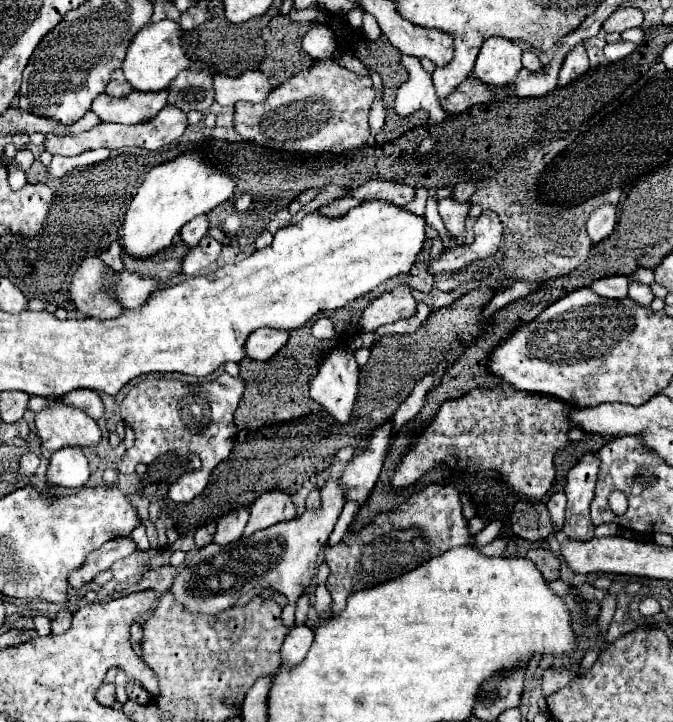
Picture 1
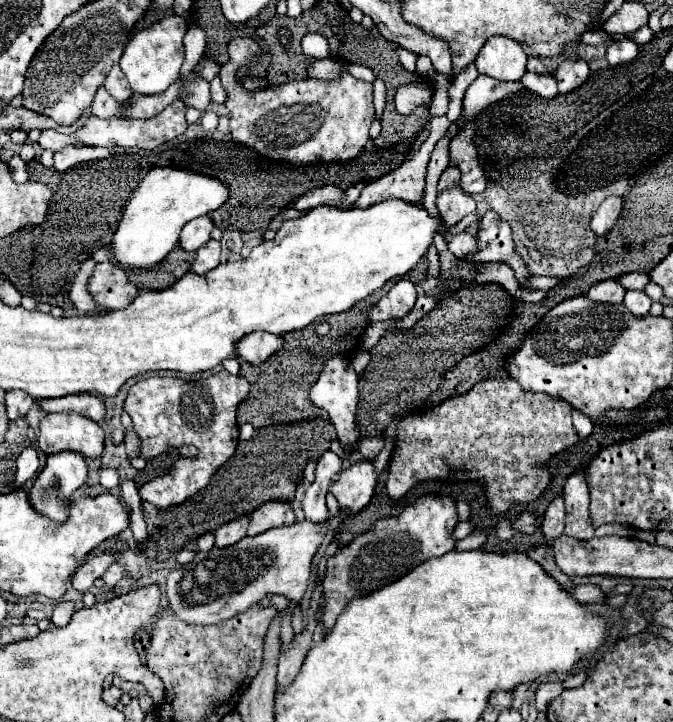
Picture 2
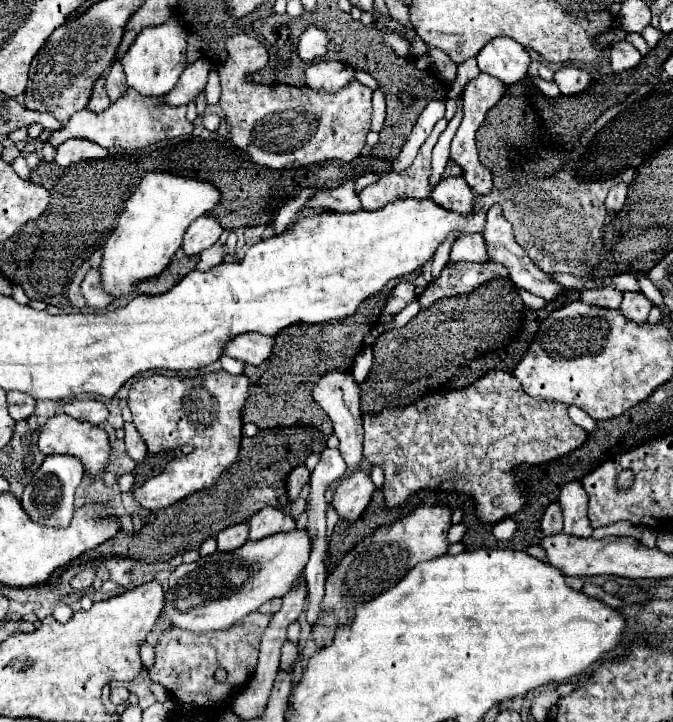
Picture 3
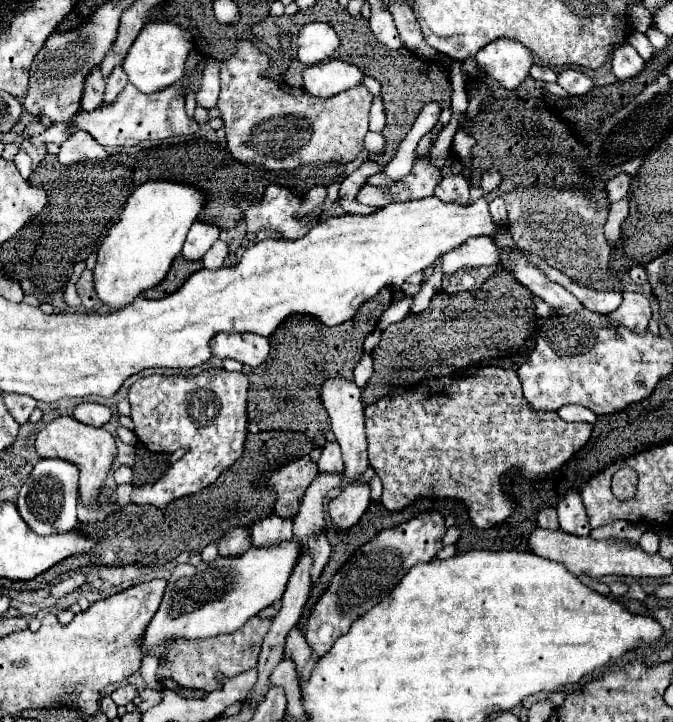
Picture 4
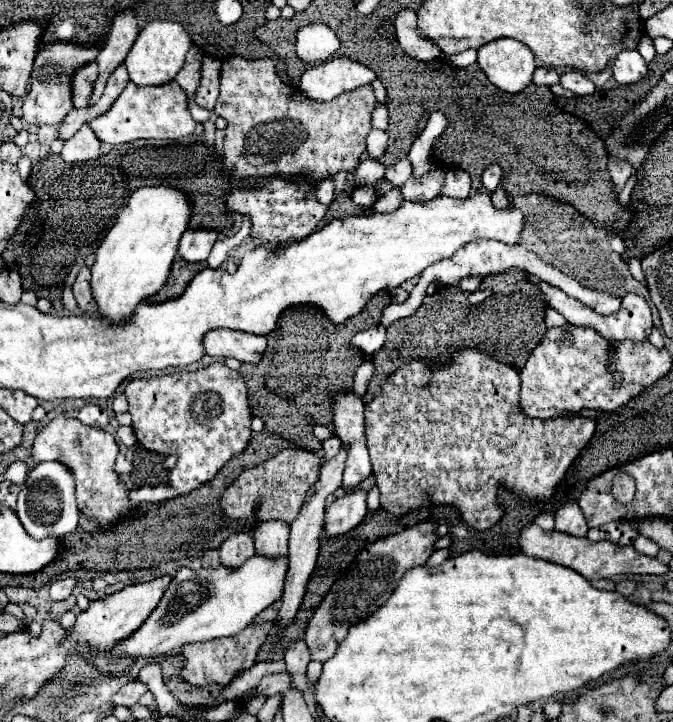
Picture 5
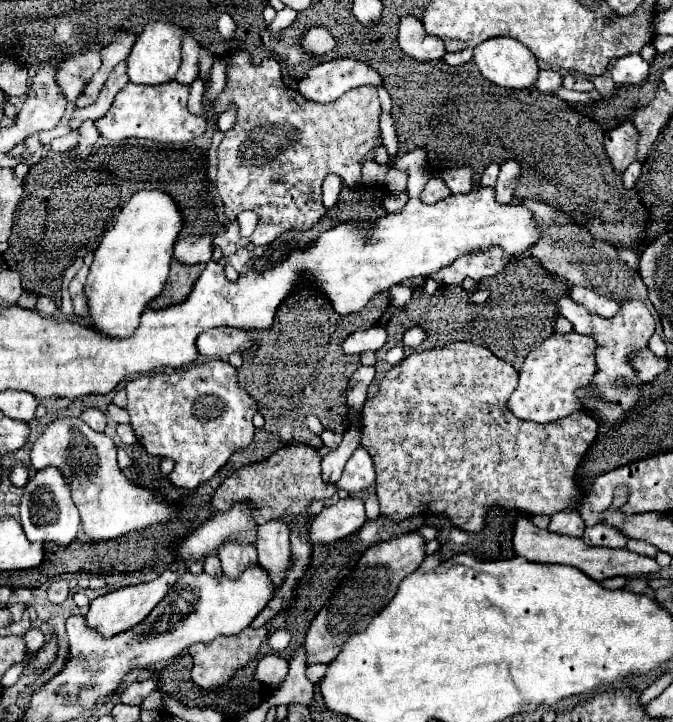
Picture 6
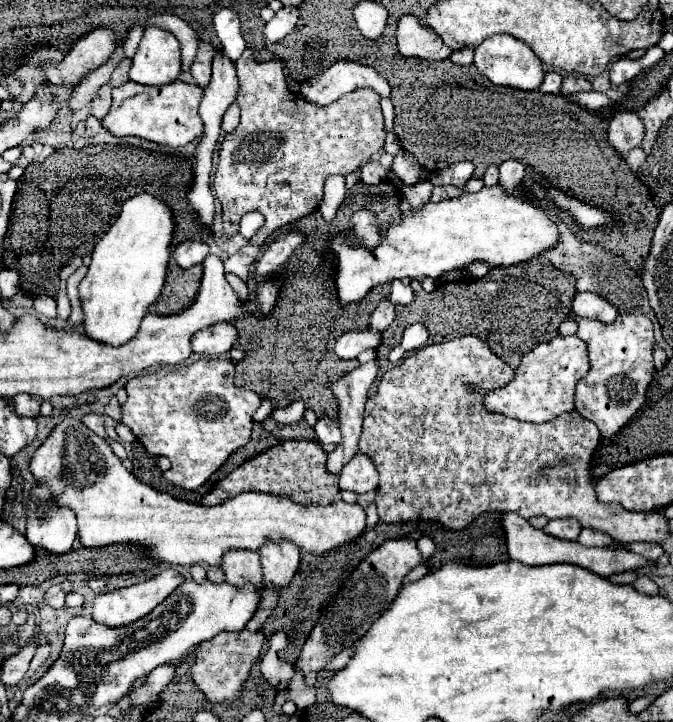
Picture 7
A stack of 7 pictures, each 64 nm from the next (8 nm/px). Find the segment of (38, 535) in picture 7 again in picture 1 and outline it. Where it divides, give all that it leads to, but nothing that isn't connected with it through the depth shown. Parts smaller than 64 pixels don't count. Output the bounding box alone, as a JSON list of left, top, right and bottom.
[46,448,88,492]

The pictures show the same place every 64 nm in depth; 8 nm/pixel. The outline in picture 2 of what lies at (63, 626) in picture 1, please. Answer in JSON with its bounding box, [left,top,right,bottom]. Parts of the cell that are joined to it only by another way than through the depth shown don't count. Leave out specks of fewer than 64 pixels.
[52,602,74,626]

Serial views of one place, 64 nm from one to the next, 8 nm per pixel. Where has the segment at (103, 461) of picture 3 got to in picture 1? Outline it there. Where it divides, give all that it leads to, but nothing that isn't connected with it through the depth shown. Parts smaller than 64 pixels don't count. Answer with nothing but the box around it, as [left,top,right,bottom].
[36,402,102,452]

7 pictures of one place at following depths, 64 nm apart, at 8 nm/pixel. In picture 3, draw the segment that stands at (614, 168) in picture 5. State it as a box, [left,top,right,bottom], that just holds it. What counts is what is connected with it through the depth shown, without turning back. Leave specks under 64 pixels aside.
[606,182,628,210]

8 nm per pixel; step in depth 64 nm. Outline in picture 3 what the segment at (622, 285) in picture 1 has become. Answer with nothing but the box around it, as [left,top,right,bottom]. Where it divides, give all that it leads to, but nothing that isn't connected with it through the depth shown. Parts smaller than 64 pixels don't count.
[580,288,622,308]

